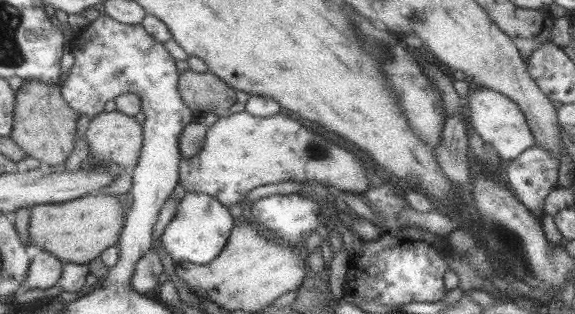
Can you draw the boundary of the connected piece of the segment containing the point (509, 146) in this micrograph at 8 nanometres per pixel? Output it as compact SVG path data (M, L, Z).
M489 87L476 88L467 93L464 104L467 108L468 120L474 131L486 143L489 143L502 159L513 160L525 149L534 146L534 138L523 113L512 100L500 92L495 92Z

